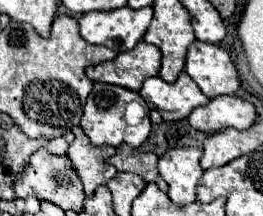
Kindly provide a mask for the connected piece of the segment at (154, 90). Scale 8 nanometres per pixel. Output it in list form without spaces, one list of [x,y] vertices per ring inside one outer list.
[[[181,72],[173,84],[167,84],[159,76],[147,78],[139,94],[151,108],[159,110],[163,120],[183,120],[191,114],[193,108],[209,102],[209,98],[185,72]]]

